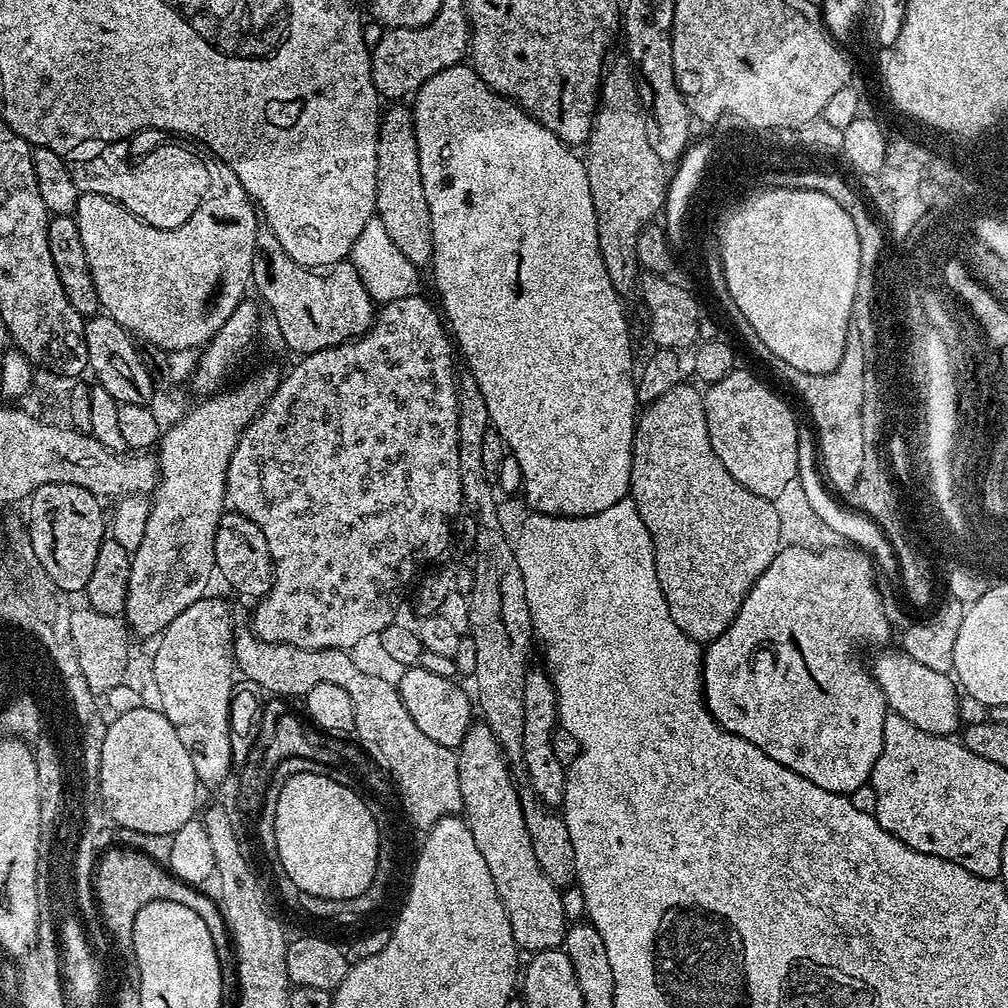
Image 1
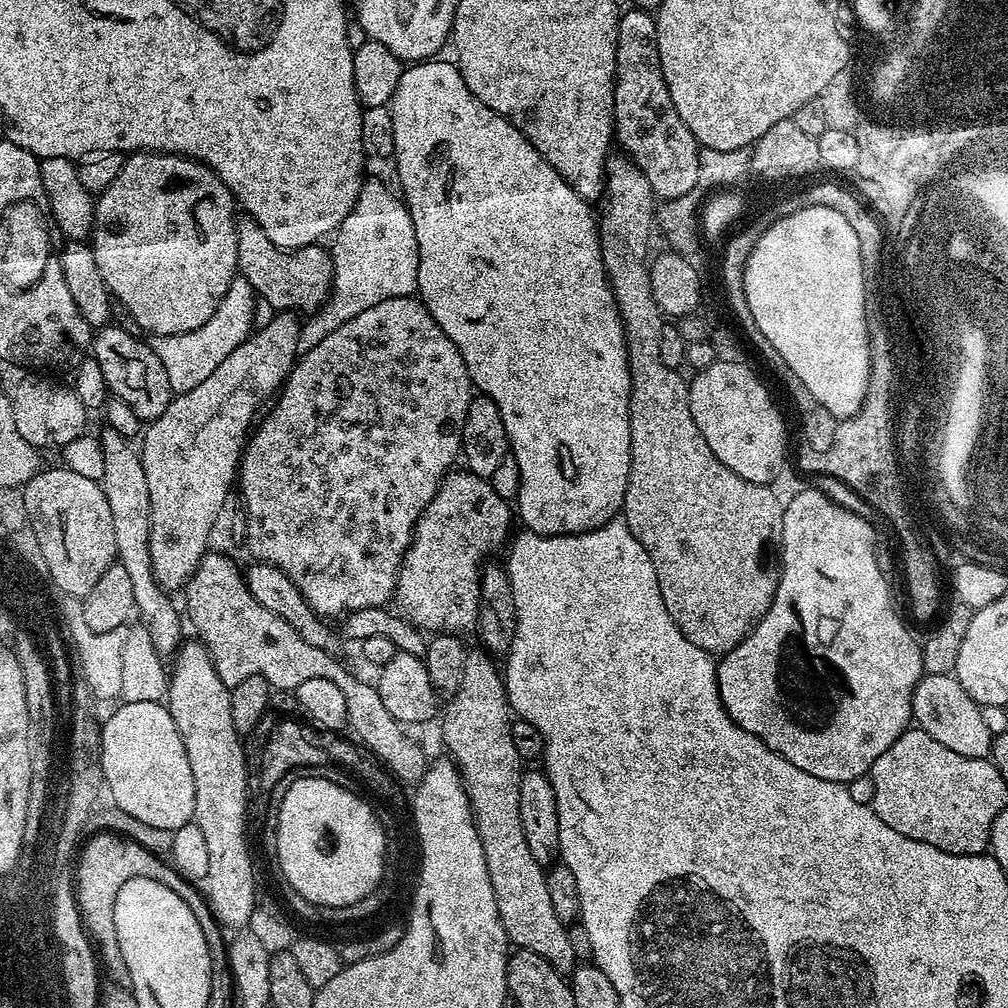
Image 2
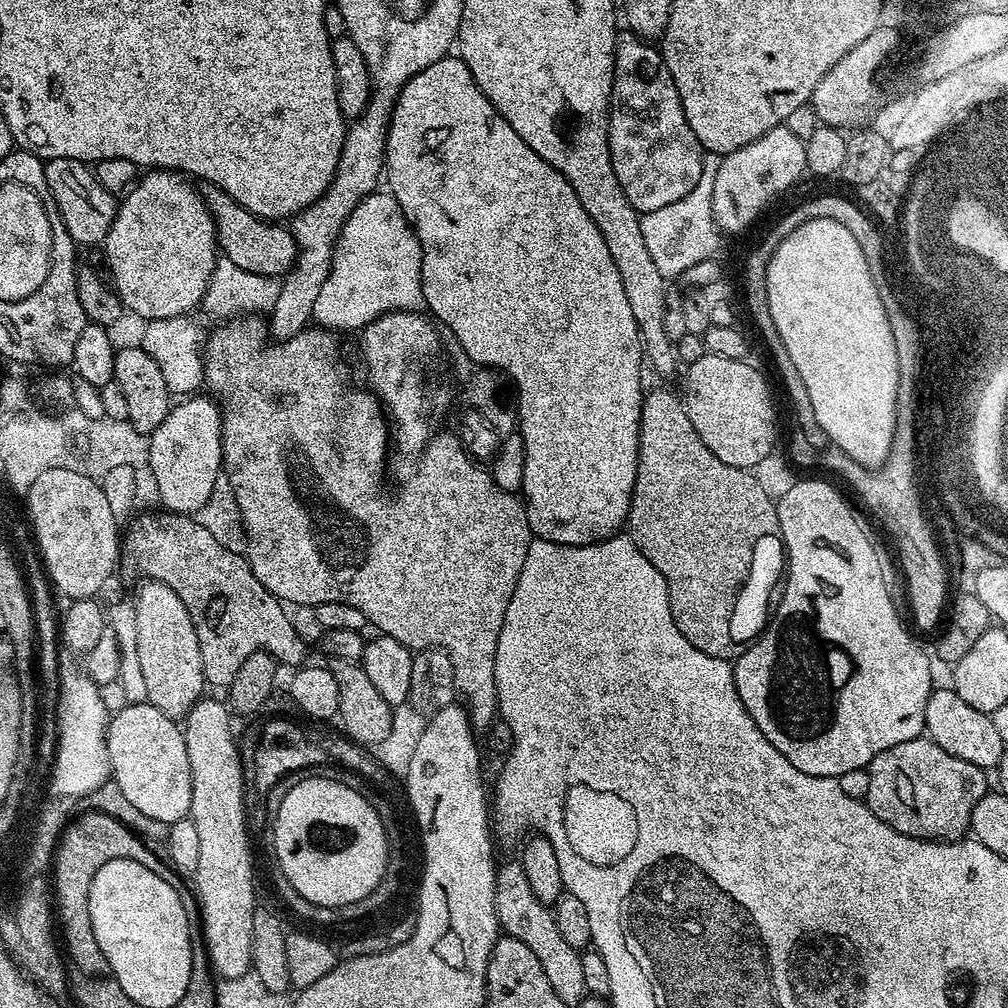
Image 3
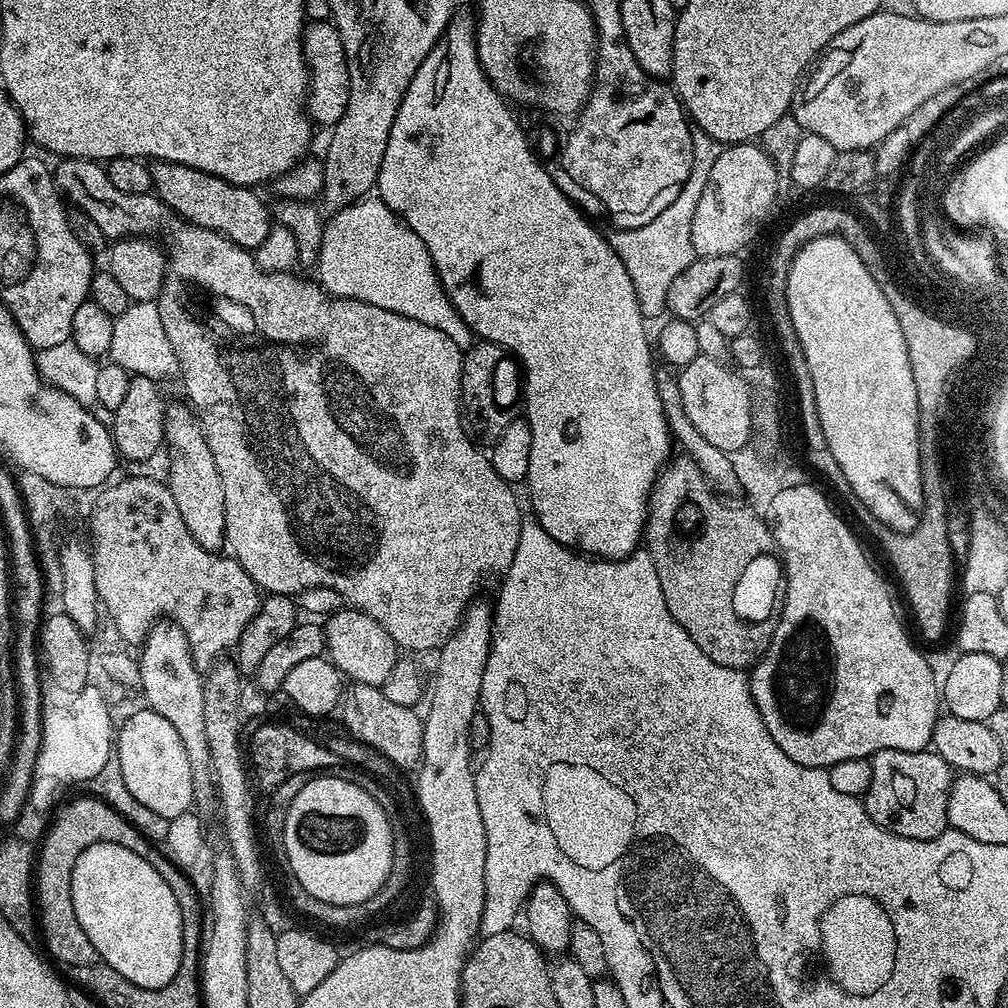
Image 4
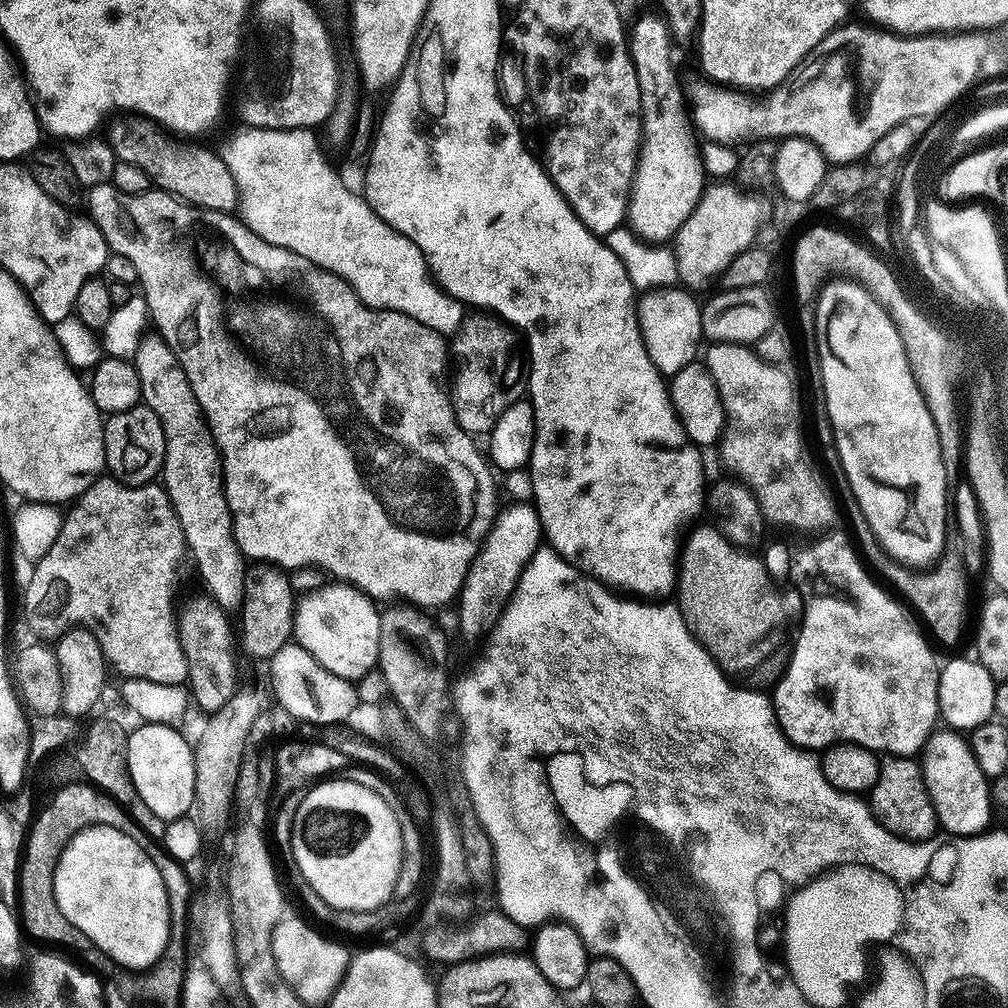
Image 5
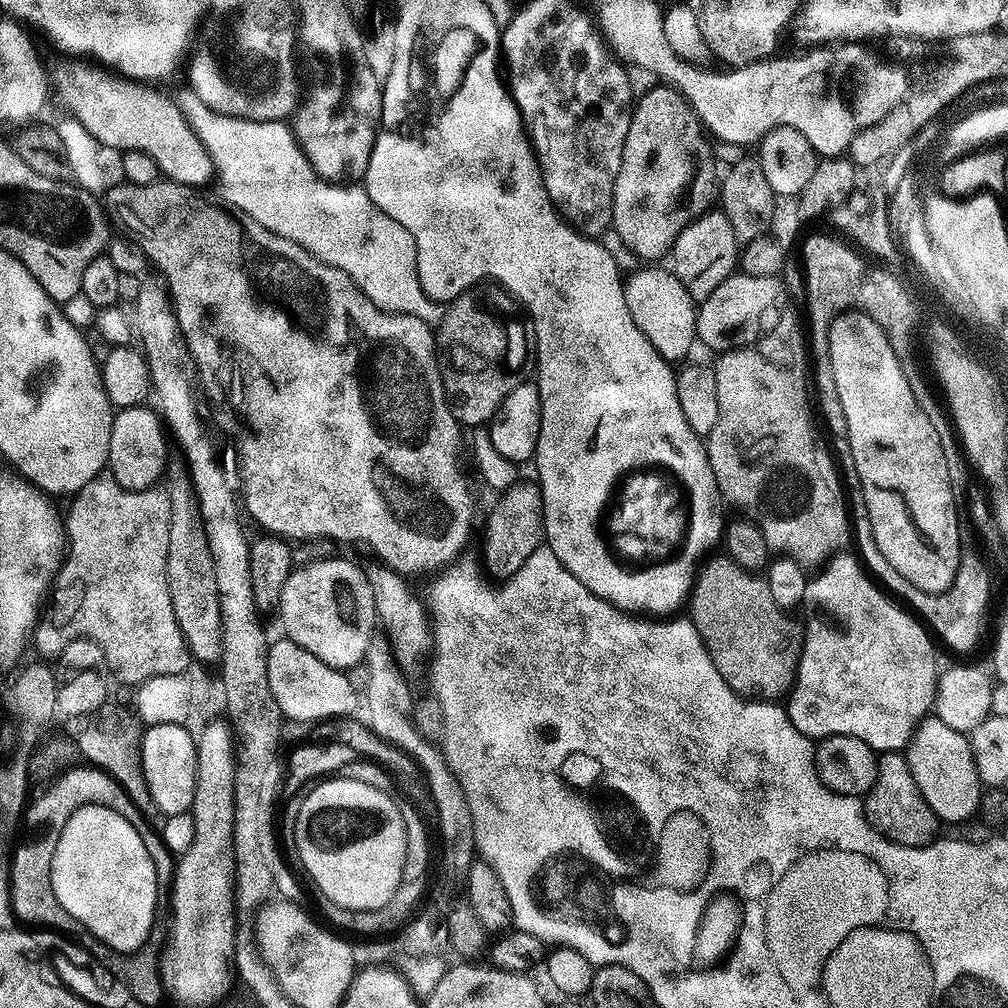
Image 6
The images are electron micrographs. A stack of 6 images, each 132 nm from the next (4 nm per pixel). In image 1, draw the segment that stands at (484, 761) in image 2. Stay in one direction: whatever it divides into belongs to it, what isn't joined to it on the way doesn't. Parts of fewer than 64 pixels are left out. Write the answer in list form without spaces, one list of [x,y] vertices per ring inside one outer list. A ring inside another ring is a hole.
[[[473,723],[456,752],[456,761],[458,782],[464,803],[462,812],[468,821],[470,834],[474,834],[474,846],[478,846],[478,850],[482,850],[482,858],[486,858],[490,878],[494,878],[494,886],[510,918],[510,930],[514,934],[517,949],[521,953],[535,954],[561,947],[566,931],[566,921],[562,914],[561,889],[556,888],[546,874],[542,874],[542,866],[538,866],[538,858],[534,858],[534,846],[530,846],[530,834],[526,830],[526,818],[522,814],[521,789],[516,788],[515,782],[512,781],[513,769],[508,763],[508,757],[505,756],[498,738],[494,738],[487,724]]]

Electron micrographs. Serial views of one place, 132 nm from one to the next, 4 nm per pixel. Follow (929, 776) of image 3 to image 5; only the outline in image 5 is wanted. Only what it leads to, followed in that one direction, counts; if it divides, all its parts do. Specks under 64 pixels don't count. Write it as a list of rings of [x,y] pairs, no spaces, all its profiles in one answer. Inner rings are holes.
[[[906,756],[885,759],[880,765],[877,781],[871,788],[870,798],[872,815],[895,836],[901,836],[903,840],[923,842],[937,835],[936,811],[930,802],[924,769],[915,759]]]

